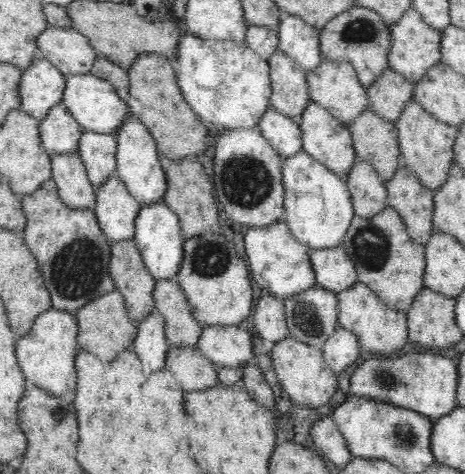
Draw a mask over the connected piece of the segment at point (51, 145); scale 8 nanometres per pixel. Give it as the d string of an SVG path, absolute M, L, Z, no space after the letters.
M62 103L52 105L38 127L39 139L49 154L77 152L83 130Z

